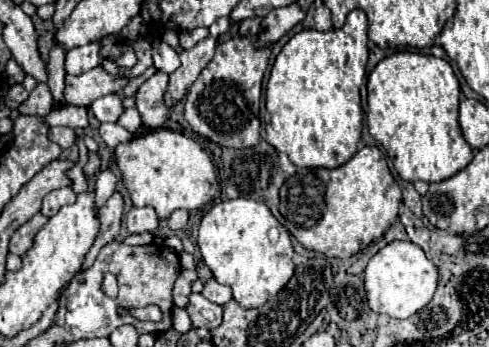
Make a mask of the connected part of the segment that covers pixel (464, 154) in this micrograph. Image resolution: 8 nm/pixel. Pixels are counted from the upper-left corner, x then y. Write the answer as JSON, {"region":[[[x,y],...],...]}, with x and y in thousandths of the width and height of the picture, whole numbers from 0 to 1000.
{"region":[[[808,150],[783,167],[751,219],[751,369],[755,386],[791,432],[812,501],[828,524],[902,524],[947,490],[963,455],[967,427],[951,409],[935,334],[939,334],[939,231],[922,184],[906,167],[857,150]]]}

